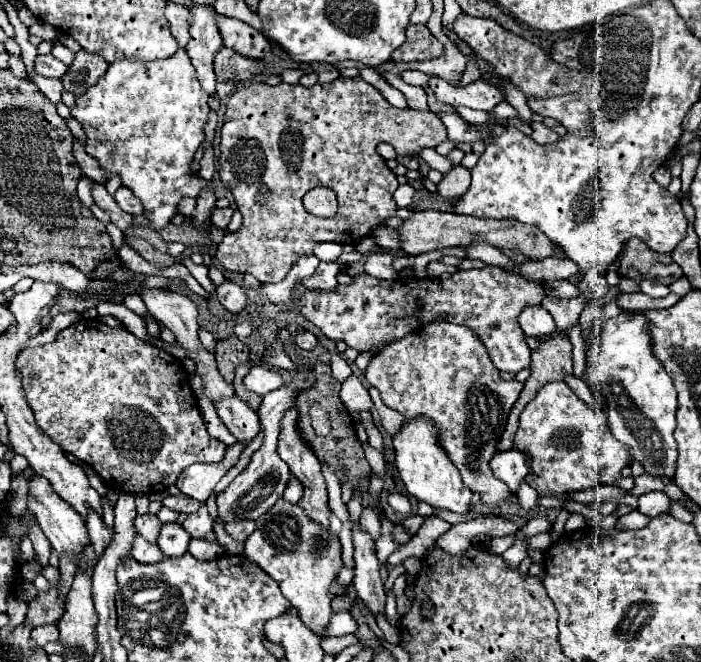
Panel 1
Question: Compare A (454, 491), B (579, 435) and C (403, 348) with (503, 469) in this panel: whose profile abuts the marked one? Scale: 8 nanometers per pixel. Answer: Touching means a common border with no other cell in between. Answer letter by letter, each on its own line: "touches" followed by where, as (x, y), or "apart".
A: apart
B: touches (520, 450)
C: touches (497, 476)

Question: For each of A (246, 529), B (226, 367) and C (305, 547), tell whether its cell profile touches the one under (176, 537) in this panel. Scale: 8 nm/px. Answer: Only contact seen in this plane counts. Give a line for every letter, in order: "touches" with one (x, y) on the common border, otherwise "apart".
A: apart
B: apart
C: apart

